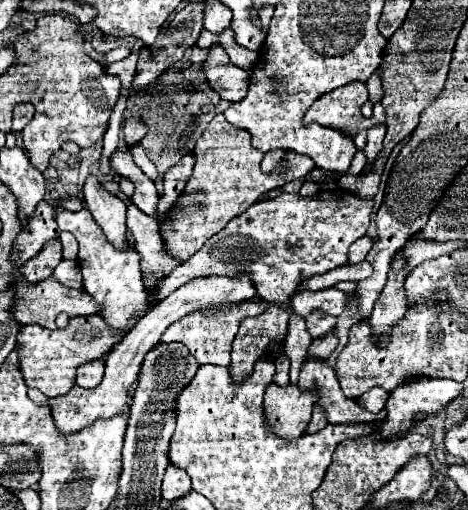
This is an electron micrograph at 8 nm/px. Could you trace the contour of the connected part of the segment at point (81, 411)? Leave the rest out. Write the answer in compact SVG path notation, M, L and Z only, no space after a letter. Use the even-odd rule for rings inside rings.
M245 275L243 277L231 277L231 279L229 277L193 279L193 281L185 283L183 287L179 287L177 291L173 291L167 299L163 299L161 303L151 307L149 315L141 317L129 329L129 333L123 335L123 339L117 343L117 347L113 347L113 351L107 355L103 381L95 389L73 387L69 393L65 393L61 397L53 397L53 399L45 397L37 389L29 389L29 399L33 403L47 405L51 409L55 427L63 435L73 435L73 433L77 433L85 427L91 427L97 419L111 419L111 417L123 413L125 409L129 409L129 403L131 403L129 387L135 383L135 379L139 375L139 367L143 363L143 357L153 345L157 345L157 341L161 341L161 335L165 333L165 329L171 323L179 321L187 313L197 311L205 305L217 305L217 303L223 303L223 301L243 301L243 299L251 299L253 295L255 295L255 287L253 287L253 283L249 283L249 279L245 279Z

